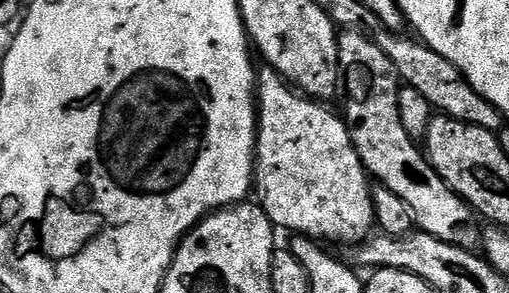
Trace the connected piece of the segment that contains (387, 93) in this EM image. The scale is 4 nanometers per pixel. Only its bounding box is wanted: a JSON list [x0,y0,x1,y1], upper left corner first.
[338,31,483,250]

